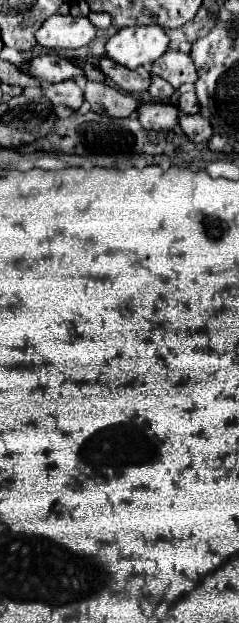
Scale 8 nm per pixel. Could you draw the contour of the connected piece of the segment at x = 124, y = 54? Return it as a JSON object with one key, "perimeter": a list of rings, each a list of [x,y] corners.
{"perimeter":[[[135,25],[119,29],[107,41],[107,57],[113,57],[123,67],[135,69],[139,65],[149,67],[155,63],[169,45],[169,37],[159,25]]]}

